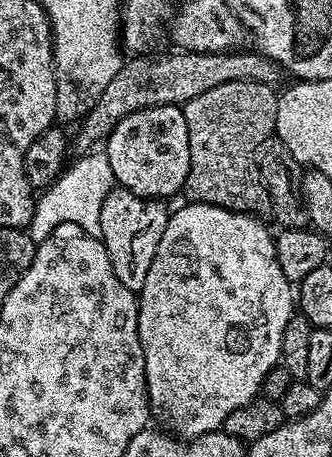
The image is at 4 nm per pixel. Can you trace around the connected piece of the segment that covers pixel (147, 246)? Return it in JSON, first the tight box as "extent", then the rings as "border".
{"extent":[100,185,168,293],"border":[[[117,185],[104,197],[104,205],[100,205],[102,244],[108,249],[116,277],[132,292],[141,293],[144,289],[148,269],[152,269],[152,257],[156,257],[156,245],[164,237],[168,211],[162,207],[165,206],[159,200],[145,199]]]}

